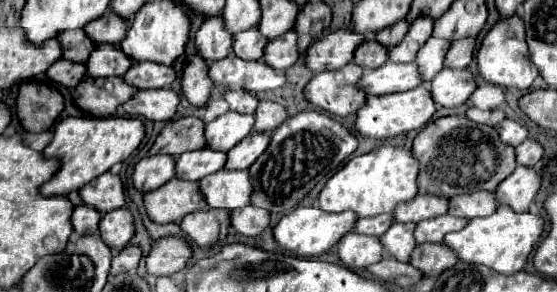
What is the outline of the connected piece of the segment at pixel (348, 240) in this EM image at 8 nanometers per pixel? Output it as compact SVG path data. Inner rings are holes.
M350 231L338 243L338 255L346 267L364 269L364 267L384 259L384 247L378 237L360 235L360 233Z

